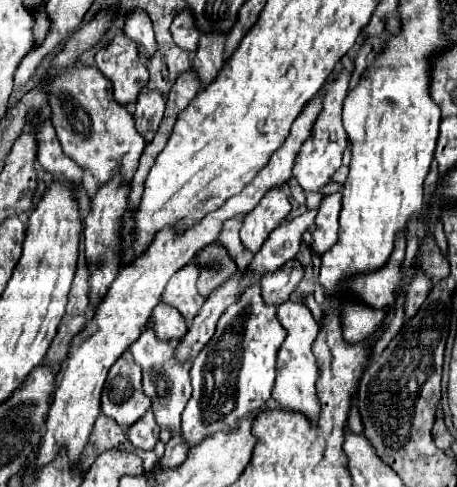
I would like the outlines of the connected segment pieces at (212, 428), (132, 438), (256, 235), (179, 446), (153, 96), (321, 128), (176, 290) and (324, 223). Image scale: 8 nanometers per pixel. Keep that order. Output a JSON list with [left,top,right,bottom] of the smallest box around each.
[[181,288,285,448],[125,410,159,450],[241,188,291,252],[159,432,187,470],[135,90,165,142],[293,56,353,192],[161,264,205,322],[313,192,341,254]]

